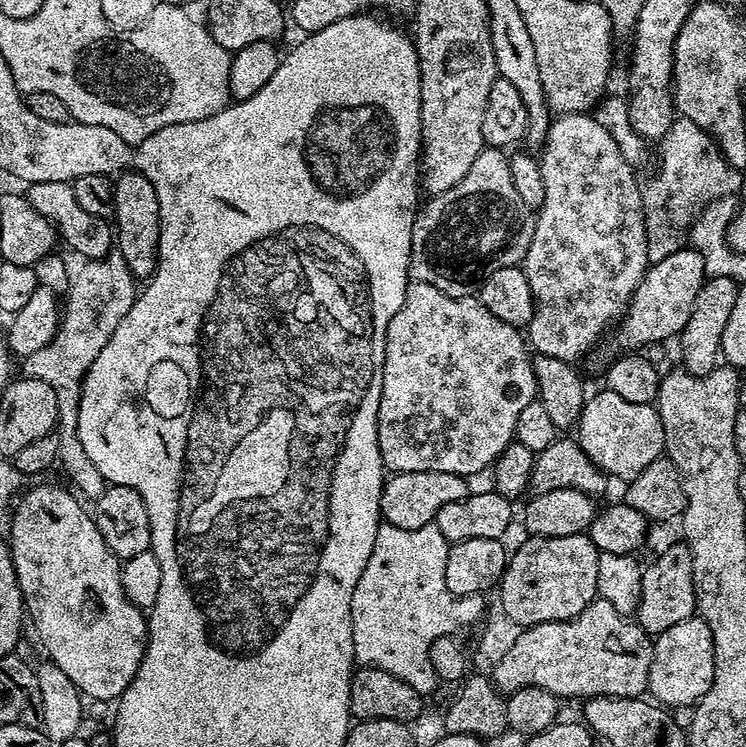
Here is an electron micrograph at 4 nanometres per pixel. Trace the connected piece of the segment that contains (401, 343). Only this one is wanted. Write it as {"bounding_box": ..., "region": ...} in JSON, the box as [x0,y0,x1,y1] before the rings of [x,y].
{"bounding_box":[378,280,538,478],"region":[[[412,280],[409,283],[402,306],[398,310],[398,314],[394,314],[394,318],[390,318],[390,326],[386,330],[386,346],[384,347],[384,373],[382,374],[382,398],[378,402],[378,450],[382,454],[382,462],[385,469],[389,473],[395,474],[397,472],[441,472],[442,474],[458,474],[465,478],[473,478],[480,471],[491,469],[492,465],[496,463],[496,459],[502,454],[502,450],[506,450],[508,444],[513,443],[516,435],[516,427],[518,426],[518,414],[522,414],[522,409],[525,406],[530,406],[530,402],[537,399],[538,393],[536,391],[536,375],[532,369],[533,357],[530,353],[529,345],[526,343],[525,337],[522,335],[521,329],[510,326],[506,322],[502,322],[502,318],[494,318],[494,314],[490,314],[490,310],[486,310],[486,306],[482,306],[482,302],[475,296],[447,296],[442,294],[442,290],[434,290],[434,286],[430,286],[426,282],[418,282]]]}

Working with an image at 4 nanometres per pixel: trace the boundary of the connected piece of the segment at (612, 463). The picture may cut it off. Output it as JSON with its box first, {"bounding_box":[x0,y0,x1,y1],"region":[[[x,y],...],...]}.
{"bounding_box":[574,390,665,482],"region":[[[601,390],[587,397],[584,409],[574,428],[575,439],[580,441],[582,450],[604,471],[605,476],[615,478],[621,482],[634,479],[650,462],[665,455],[664,427],[660,413],[652,404],[626,402],[618,394]]]}

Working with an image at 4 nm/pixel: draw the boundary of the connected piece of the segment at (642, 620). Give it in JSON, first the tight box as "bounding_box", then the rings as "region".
{"bounding_box":[634,544,697,637],"region":[[[672,544],[652,565],[647,565],[642,574],[642,594],[634,613],[634,619],[649,637],[660,636],[670,626],[686,622],[686,618],[697,615],[696,587],[694,586],[694,566],[687,544]]]}

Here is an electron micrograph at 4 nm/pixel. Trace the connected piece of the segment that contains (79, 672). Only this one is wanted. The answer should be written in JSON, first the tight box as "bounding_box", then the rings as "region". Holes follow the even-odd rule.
{"bounding_box":[10,484,148,702],"region":[[[44,484],[41,488],[34,489],[32,496],[24,494],[19,497],[10,525],[12,565],[27,615],[36,616],[36,632],[48,651],[47,659],[56,664],[58,670],[62,670],[62,674],[66,674],[66,678],[70,678],[70,682],[74,682],[74,686],[89,701],[115,702],[120,699],[126,686],[130,686],[142,662],[148,645],[148,622],[145,613],[121,595],[122,562],[106,546],[89,509],[87,512],[79,504],[81,501],[67,487],[64,488]],[[56,588],[92,588],[94,595],[108,597],[105,600],[84,600],[69,608],[56,608]]]}

